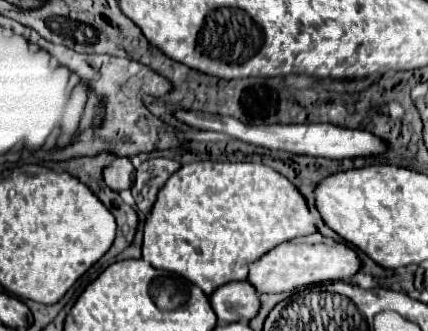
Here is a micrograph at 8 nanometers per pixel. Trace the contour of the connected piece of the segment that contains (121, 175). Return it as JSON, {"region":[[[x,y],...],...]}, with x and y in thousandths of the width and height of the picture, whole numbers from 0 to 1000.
{"region":[[[266,480],[252,505],[243,505],[238,517],[243,553],[262,571],[304,571],[313,553],[313,498],[304,492],[304,480]]]}

